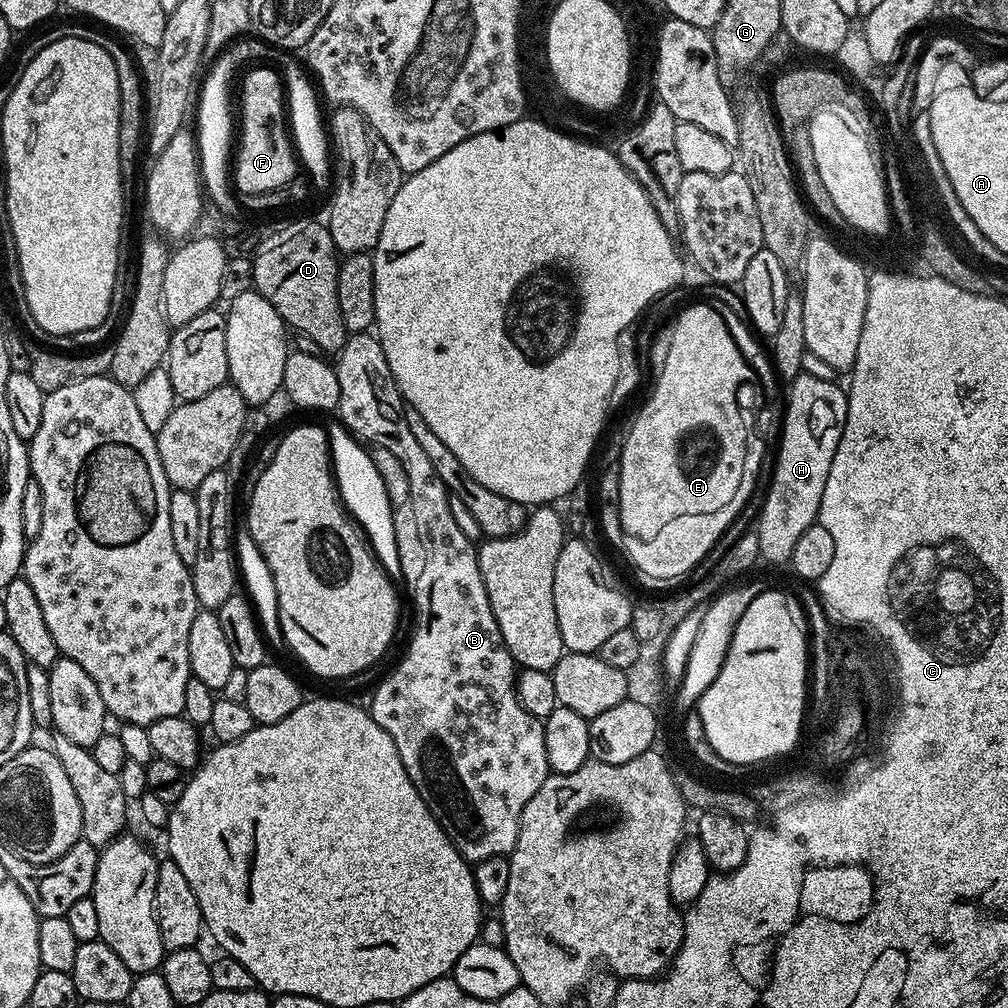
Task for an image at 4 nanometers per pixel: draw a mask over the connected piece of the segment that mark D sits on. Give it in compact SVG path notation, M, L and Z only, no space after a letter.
M296 220L285 228L280 228L276 233L272 232L267 237L252 260L254 266L254 288L262 293L266 302L278 310L278 314L284 319L285 325L293 333L306 335L312 338L320 347L321 353L339 353L344 343L348 341L349 333L342 322L340 303L338 302L338 278L340 264L338 253L332 236L323 223L316 220Z

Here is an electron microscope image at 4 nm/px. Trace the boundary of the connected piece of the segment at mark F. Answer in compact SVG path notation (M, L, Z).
M252 66L243 73L242 83L238 88L238 96L240 92L240 116L238 112L238 147L234 152L234 188L240 194L262 194L263 192L276 191L280 187L286 187L287 183L295 178L298 173L298 157L294 151L293 141L290 139L289 129L286 127L286 105L285 105L285 86L279 71L276 72L272 66Z

